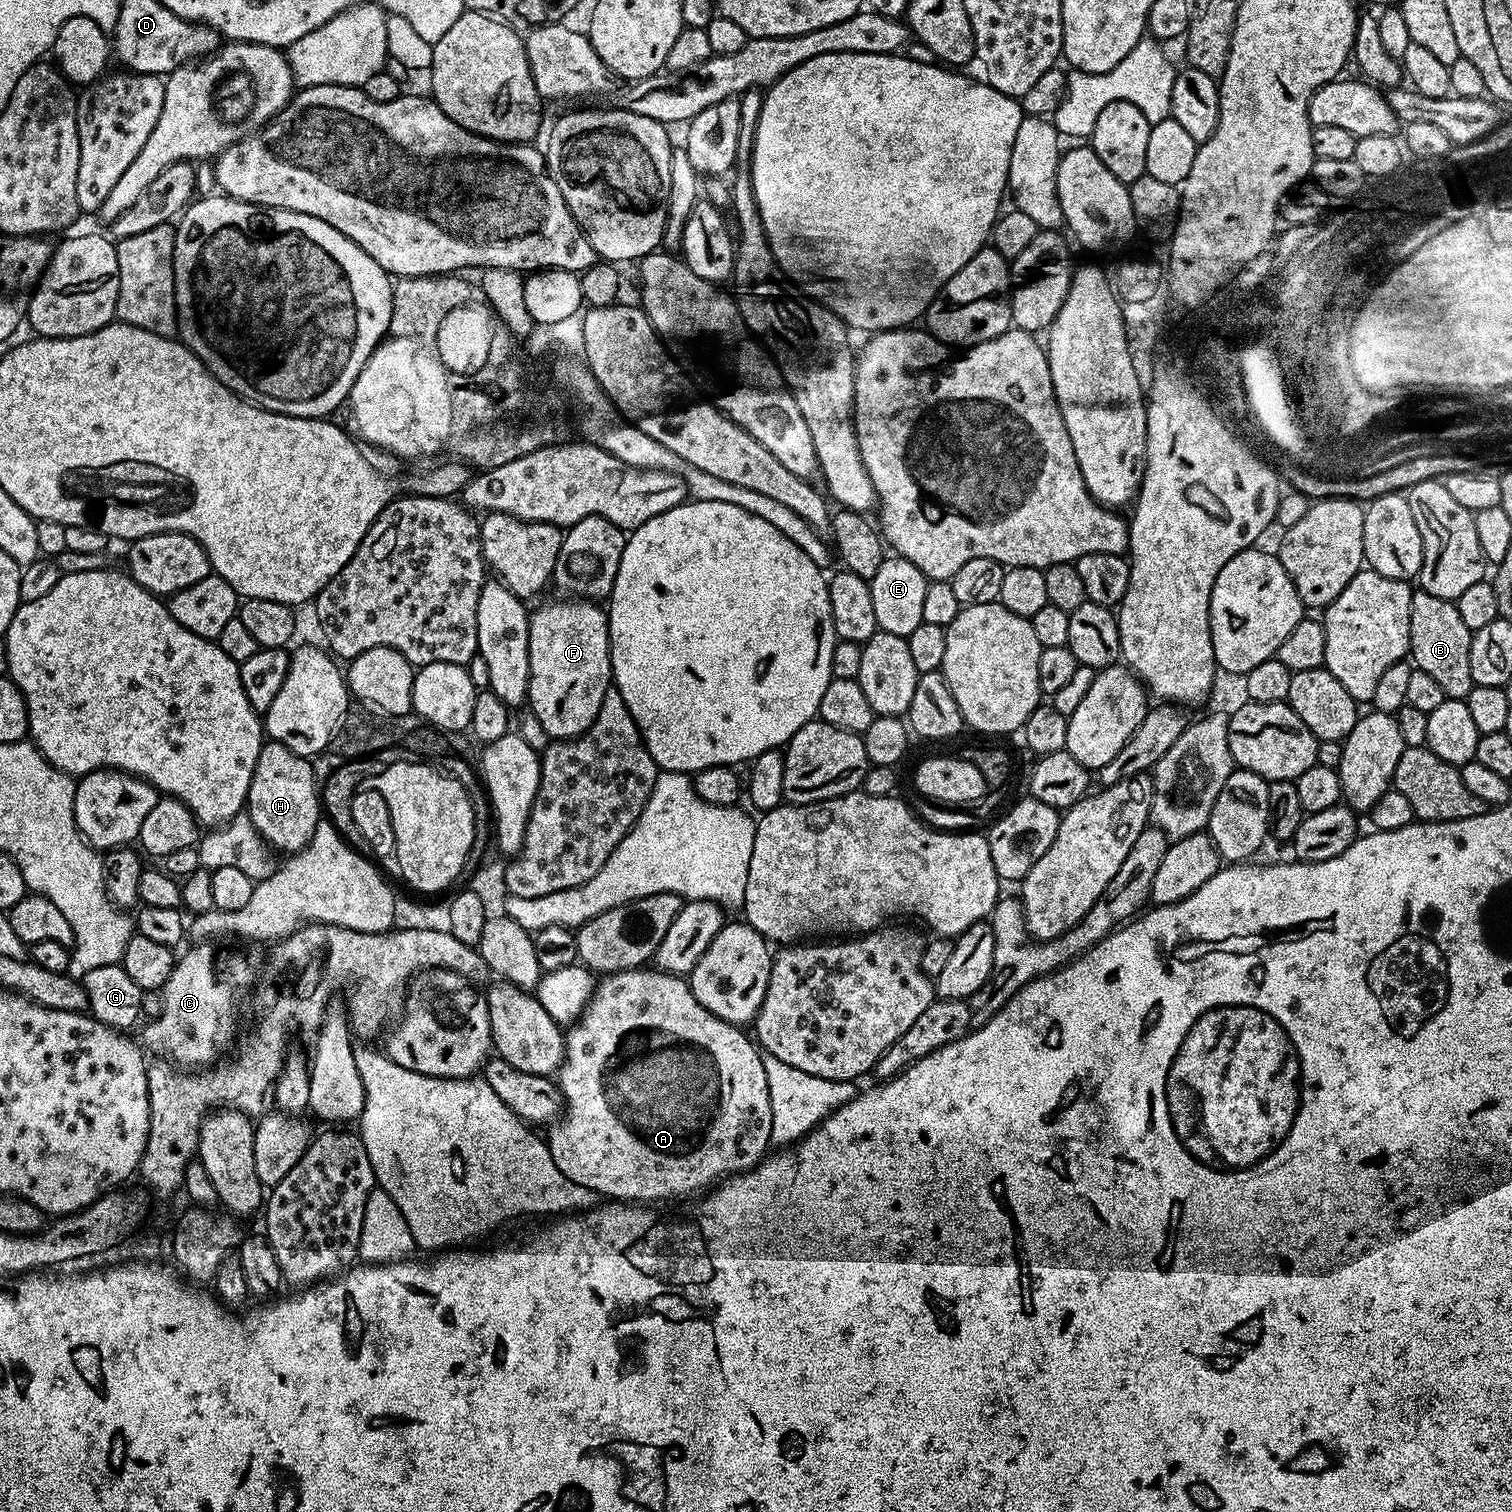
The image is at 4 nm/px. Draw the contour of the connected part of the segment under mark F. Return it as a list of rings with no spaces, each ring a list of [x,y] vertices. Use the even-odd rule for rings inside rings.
[[[559,598],[544,604],[541,608],[532,608],[528,617],[528,649],[530,650],[530,678],[528,679],[527,707],[532,707],[536,720],[542,731],[552,740],[573,740],[574,737],[587,732],[588,727],[598,718],[598,710],[602,706],[602,698],[606,698],[606,690],[613,687],[612,659],[610,658],[610,642],[608,641],[608,614],[599,603],[583,598]]]

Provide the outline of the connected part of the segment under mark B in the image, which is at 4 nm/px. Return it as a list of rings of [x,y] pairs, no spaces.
[[[1423,590],[1412,593],[1410,602],[1410,660],[1415,667],[1422,669],[1438,686],[1442,686],[1445,697],[1449,700],[1467,700],[1473,688],[1472,675],[1470,674],[1470,646],[1472,645],[1473,629],[1462,622],[1462,614],[1458,614],[1455,603],[1442,598],[1434,598],[1434,594]]]

